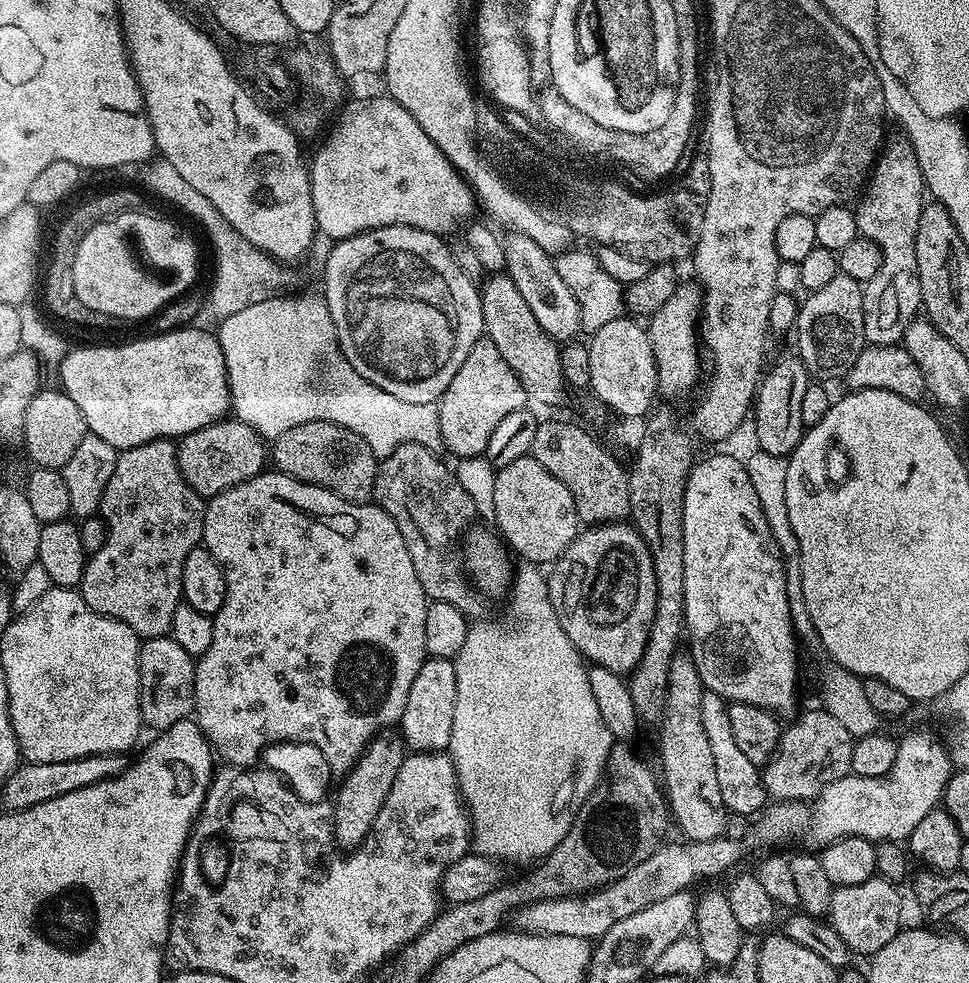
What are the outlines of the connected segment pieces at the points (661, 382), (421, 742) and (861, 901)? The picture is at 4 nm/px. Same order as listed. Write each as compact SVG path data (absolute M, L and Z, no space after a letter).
M680 282L674 294L658 308L646 324L650 346L654 350L654 362L658 370L656 386L661 397L680 396L683 392L690 391L692 387L695 389L702 376L702 348L698 343L702 292L695 283L692 284Z
M437 656L425 659L413 684L410 685L410 695L406 698L406 710L402 710L402 718L398 725L399 735L412 752L444 752L447 749L454 730L454 706L457 698L458 678L455 663Z
M874 875L858 886L833 887L832 897L828 900L827 923L846 942L849 953L861 952L864 958L871 958L886 942L890 942L902 931L900 924L900 891L897 885L891 884L881 876Z

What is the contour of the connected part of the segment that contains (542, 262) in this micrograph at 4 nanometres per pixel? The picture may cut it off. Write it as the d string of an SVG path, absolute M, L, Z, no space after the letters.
M515 234L509 235L504 240L504 263L506 265L506 275L514 282L518 294L526 298L538 326L546 330L546 334L557 342L572 342L577 339L576 335L581 335L579 302L570 292L556 270L553 257L525 236Z

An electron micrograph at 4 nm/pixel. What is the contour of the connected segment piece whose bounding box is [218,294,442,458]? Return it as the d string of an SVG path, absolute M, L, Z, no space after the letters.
M319 295L275 296L266 302L246 306L246 310L238 310L238 314L230 314L218 325L220 349L228 375L228 393L232 396L231 411L235 419L250 426L260 436L275 438L294 426L325 420L341 424L346 430L354 430L354 434L374 450L377 458L394 454L394 450L403 444L417 444L433 450L441 447L437 405L402 402L402 398L386 394L386 390L366 382L366 378L357 374L336 343L336 327L328 303Z

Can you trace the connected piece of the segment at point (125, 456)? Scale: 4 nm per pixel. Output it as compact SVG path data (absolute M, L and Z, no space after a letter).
M171 439L151 440L142 446L123 449L117 455L114 474L110 474L110 482L106 482L106 490L102 490L102 502L98 515L108 528L106 542L102 542L102 550L93 552L87 557L84 573L78 585L80 597L84 599L86 606L90 606L90 610L94 610L98 614L109 616L126 626L130 626L130 630L134 630L134 634L138 637L151 638L169 635L172 630L174 610L182 602L182 566L186 562L186 554L190 554L190 550L197 548L204 538L205 507L205 497L199 496L186 482L186 478L182 478L180 468L176 464L176 444Z

